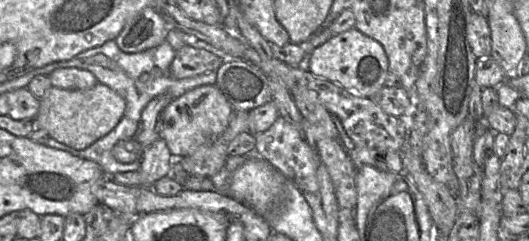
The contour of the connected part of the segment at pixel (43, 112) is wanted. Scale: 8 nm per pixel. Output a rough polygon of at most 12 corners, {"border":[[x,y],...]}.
{"border":[[99,82],[52,86],[36,128],[83,150],[117,126],[125,99]]}

